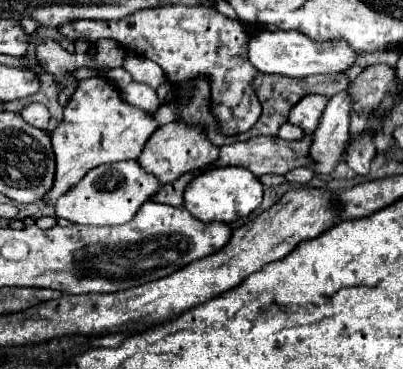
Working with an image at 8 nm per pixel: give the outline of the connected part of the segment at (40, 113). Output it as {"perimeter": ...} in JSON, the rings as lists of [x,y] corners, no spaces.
{"perimeter":[[[35,102],[35,104],[29,104],[25,106],[21,112],[23,120],[34,127],[46,130],[49,122],[49,110],[41,104],[41,102]]]}

